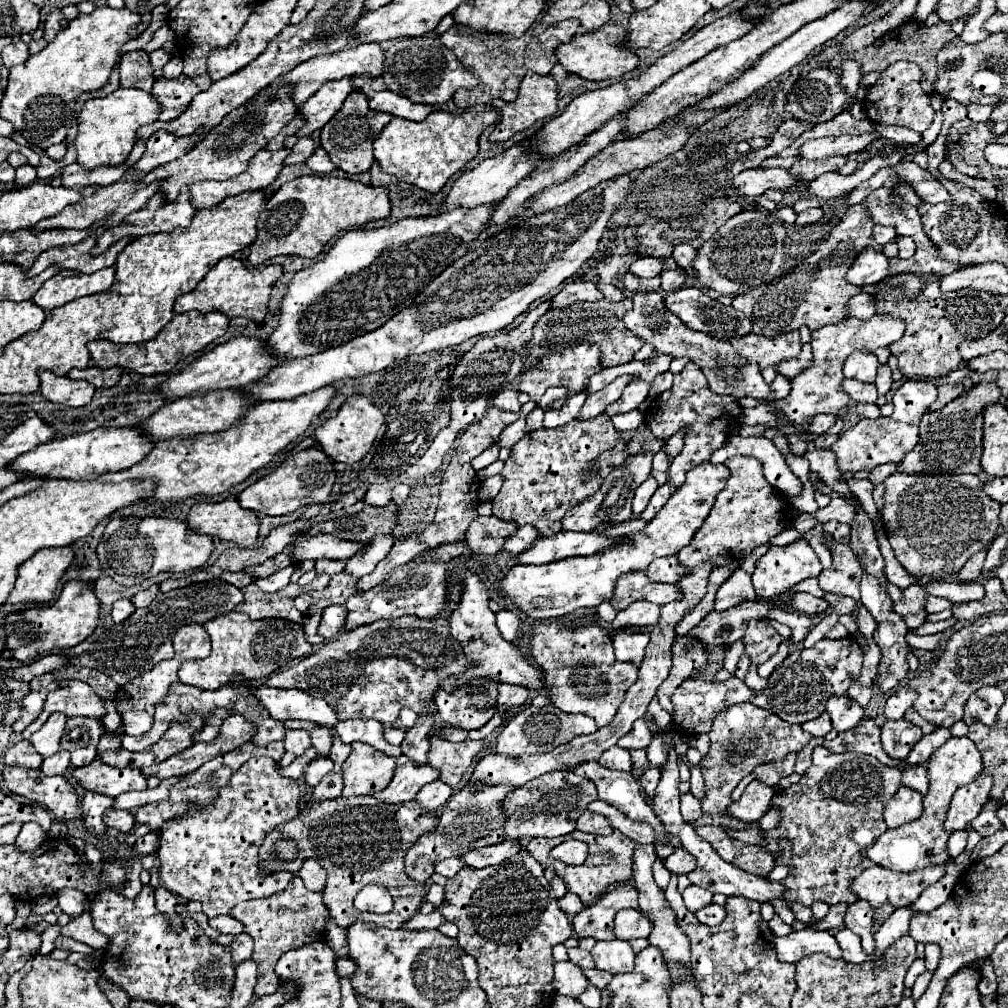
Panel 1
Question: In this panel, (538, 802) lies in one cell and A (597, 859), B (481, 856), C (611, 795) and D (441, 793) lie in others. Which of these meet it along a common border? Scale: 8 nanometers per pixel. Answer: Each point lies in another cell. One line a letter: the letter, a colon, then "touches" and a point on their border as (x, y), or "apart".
A: touches (551, 837)
B: touches (515, 839)
C: touches (586, 778)
D: apart

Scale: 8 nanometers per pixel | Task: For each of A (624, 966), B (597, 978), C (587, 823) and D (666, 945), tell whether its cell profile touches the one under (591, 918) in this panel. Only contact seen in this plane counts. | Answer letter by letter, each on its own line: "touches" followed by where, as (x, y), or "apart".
A: touches (605, 940)
B: apart
C: apart
D: touches (637, 893)

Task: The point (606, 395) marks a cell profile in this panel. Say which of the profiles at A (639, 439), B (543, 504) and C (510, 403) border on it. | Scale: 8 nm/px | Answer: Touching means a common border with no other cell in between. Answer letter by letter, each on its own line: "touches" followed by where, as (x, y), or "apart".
A: apart
B: touches (590, 418)
C: apart

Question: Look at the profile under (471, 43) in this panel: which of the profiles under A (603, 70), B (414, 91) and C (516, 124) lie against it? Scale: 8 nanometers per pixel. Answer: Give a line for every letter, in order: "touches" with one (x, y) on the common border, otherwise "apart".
A: touches (562, 43)
B: touches (463, 65)
C: touches (521, 80)

